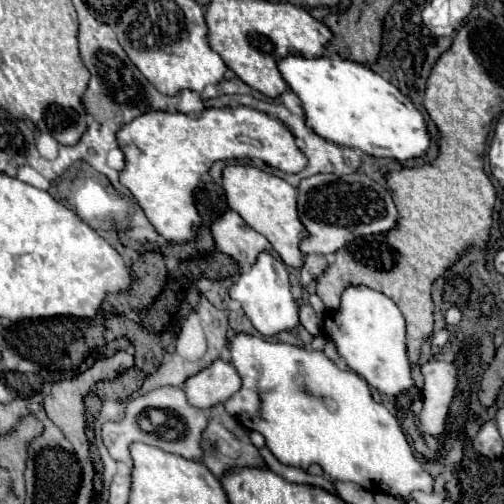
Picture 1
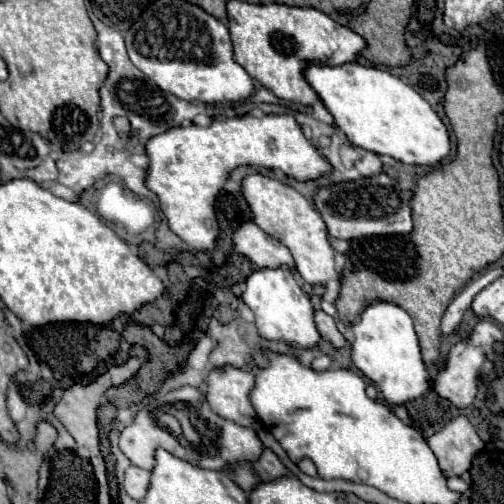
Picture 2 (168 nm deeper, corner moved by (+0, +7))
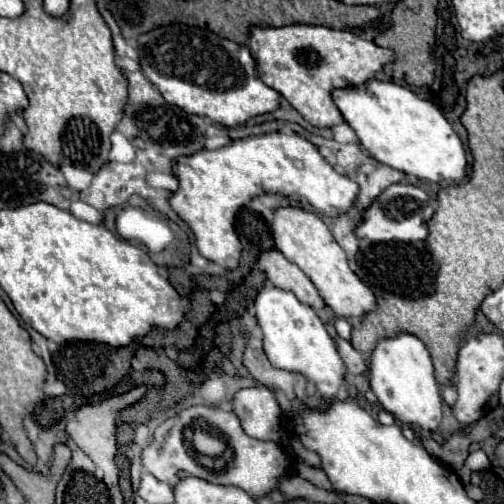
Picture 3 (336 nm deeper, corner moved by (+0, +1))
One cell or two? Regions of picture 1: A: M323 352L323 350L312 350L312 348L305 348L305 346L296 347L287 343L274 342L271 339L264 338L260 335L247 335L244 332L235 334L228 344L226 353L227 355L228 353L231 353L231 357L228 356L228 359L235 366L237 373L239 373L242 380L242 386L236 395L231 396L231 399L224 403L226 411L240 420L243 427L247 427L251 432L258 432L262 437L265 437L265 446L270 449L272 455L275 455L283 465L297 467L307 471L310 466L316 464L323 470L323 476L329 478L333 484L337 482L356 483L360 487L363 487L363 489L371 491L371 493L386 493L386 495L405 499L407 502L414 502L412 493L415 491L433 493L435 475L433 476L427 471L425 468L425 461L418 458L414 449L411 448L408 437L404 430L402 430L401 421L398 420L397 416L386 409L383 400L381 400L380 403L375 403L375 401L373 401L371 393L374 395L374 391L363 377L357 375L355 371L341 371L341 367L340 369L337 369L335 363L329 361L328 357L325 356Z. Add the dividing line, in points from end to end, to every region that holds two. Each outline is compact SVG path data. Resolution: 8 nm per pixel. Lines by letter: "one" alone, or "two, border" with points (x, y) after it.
A: one

